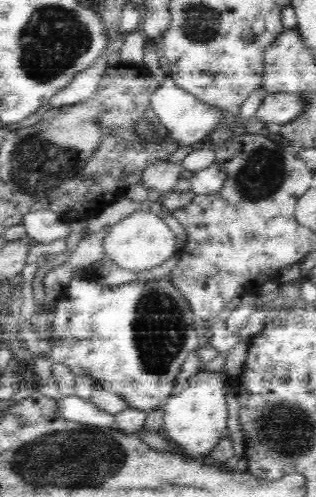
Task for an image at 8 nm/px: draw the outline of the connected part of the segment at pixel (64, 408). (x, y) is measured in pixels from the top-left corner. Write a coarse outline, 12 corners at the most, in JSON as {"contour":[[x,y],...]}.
{"contour":[[76,394],[57,407],[66,420],[115,427],[113,414]]}

